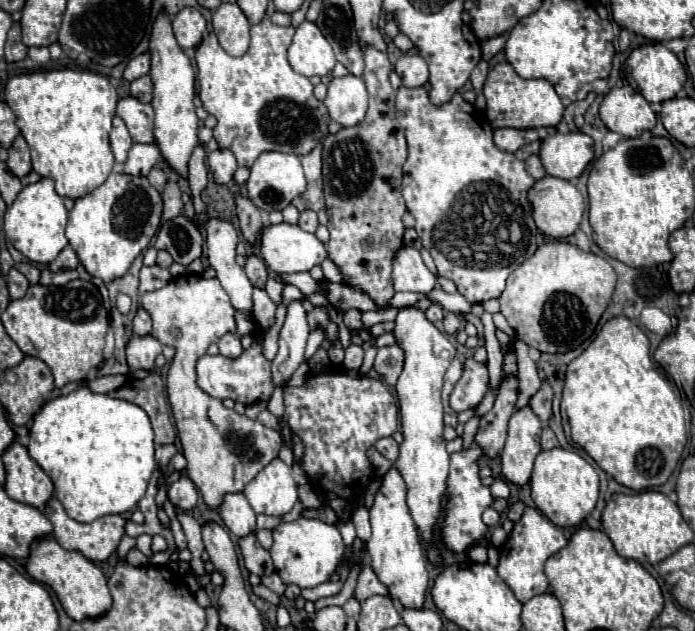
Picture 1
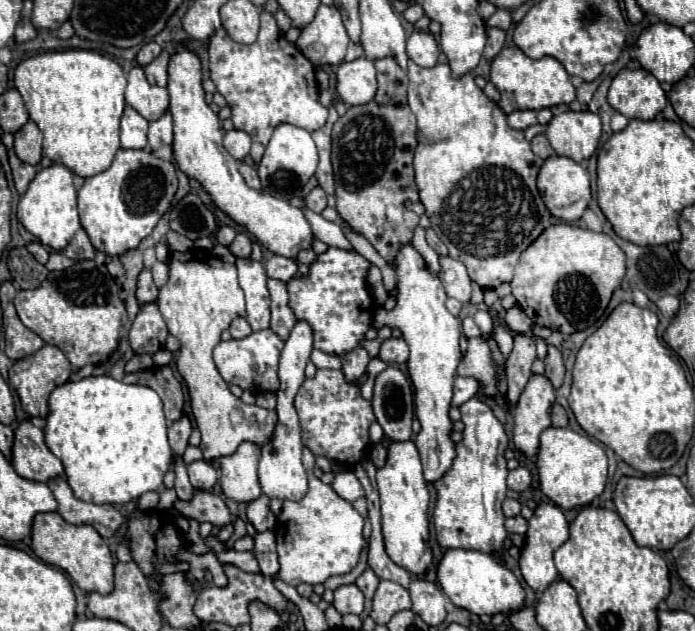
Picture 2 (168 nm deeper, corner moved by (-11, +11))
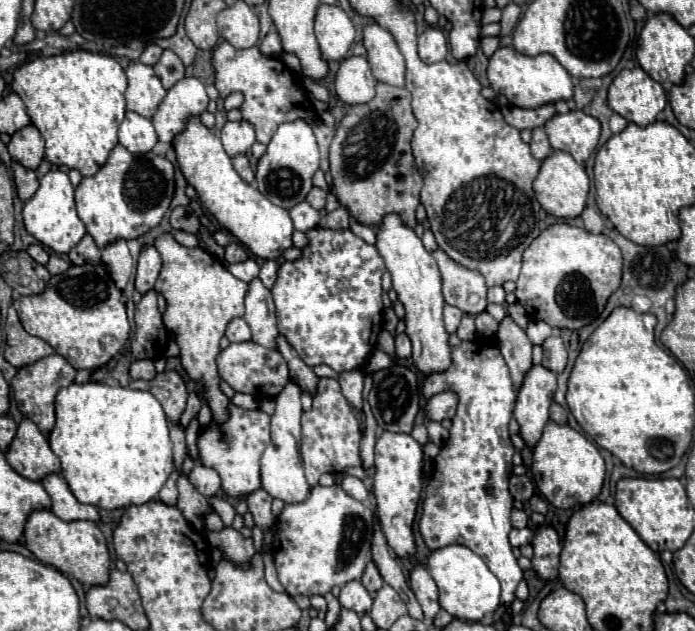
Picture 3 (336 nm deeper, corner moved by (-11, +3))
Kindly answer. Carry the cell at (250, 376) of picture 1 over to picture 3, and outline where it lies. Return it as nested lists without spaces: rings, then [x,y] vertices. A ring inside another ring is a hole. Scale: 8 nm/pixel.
[[[253,341],[245,343],[231,343],[227,349],[223,349],[217,357],[217,367],[219,367],[219,377],[227,381],[235,391],[239,393],[249,393],[257,401],[273,399],[281,393],[281,389],[289,383],[289,371],[287,363],[283,361],[281,353],[277,349],[267,349],[261,347]]]

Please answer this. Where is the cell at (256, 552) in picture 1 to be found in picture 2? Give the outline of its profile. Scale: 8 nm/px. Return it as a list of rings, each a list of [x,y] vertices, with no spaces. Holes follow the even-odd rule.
[[[261,495],[259,499],[247,505],[247,519],[257,533],[263,533],[263,531],[269,531],[269,527],[275,527],[275,515],[269,511],[269,499],[265,495]]]

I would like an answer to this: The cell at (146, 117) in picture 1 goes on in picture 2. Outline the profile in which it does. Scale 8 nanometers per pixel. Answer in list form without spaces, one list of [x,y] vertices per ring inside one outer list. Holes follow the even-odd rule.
[[[133,67],[127,79],[129,79],[125,89],[127,105],[131,105],[147,121],[157,121],[169,107],[167,89],[147,83],[143,67]]]

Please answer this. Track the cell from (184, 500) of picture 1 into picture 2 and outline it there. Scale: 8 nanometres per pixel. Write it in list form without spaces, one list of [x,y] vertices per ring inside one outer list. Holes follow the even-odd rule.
[[[195,461],[189,467],[189,481],[195,489],[211,489],[219,477],[217,469],[207,461]]]

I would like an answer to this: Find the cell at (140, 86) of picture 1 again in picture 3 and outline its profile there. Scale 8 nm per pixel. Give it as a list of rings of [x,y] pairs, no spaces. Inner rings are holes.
[[[169,49],[163,51],[161,59],[157,61],[157,65],[153,69],[155,69],[155,75],[161,79],[161,83],[163,83],[165,89],[171,89],[177,81],[181,81],[185,77],[185,65]]]

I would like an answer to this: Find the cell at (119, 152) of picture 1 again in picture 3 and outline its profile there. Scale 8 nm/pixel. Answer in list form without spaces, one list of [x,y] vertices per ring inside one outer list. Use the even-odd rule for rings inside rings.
[[[127,111],[125,119],[119,125],[119,143],[131,153],[147,153],[157,143],[157,133],[151,119]]]

